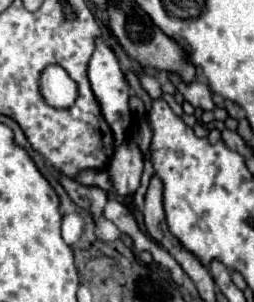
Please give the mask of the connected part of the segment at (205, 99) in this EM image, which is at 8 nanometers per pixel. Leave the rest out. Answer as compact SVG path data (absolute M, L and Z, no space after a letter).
M169 74L169 80L175 84L175 88L183 94L183 98L195 106L195 108L203 108L203 110L213 110L215 104L211 100L211 90L209 86L201 84L201 82L191 82L191 84L185 84L179 74Z

